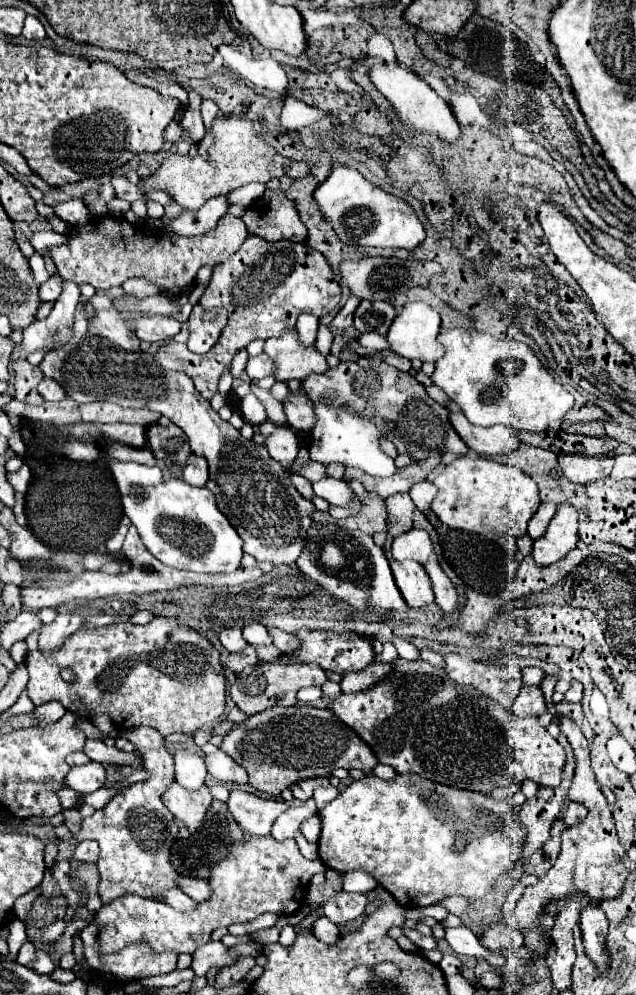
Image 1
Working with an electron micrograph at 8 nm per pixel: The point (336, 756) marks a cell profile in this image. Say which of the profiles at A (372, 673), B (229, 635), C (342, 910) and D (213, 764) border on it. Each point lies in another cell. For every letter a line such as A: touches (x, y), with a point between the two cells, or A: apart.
A: apart
B: apart
C: apart
D: touches (236, 762)

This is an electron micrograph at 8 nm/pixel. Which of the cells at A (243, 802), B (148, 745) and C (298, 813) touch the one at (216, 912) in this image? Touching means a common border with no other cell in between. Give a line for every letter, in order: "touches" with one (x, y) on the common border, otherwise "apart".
A: touches (257, 835)
B: touches (131, 893)
C: touches (280, 840)

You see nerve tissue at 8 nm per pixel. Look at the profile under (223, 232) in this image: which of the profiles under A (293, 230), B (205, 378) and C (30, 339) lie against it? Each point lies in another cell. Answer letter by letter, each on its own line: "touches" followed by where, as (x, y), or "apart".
A: touches (245, 226)
B: touches (233, 252)
C: touches (70, 280)

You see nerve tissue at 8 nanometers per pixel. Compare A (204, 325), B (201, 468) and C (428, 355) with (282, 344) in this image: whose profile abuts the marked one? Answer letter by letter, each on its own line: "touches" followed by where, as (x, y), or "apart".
A: apart
B: apart
C: apart

